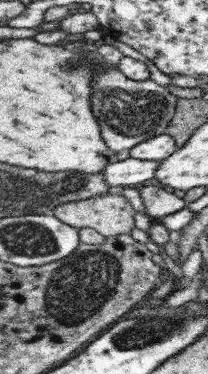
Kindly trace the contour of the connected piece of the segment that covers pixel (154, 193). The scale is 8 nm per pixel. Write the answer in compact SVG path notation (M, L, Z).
M154 182L144 185L139 193L147 215L153 218L164 218L188 207L188 203L183 198L177 197L167 187Z

